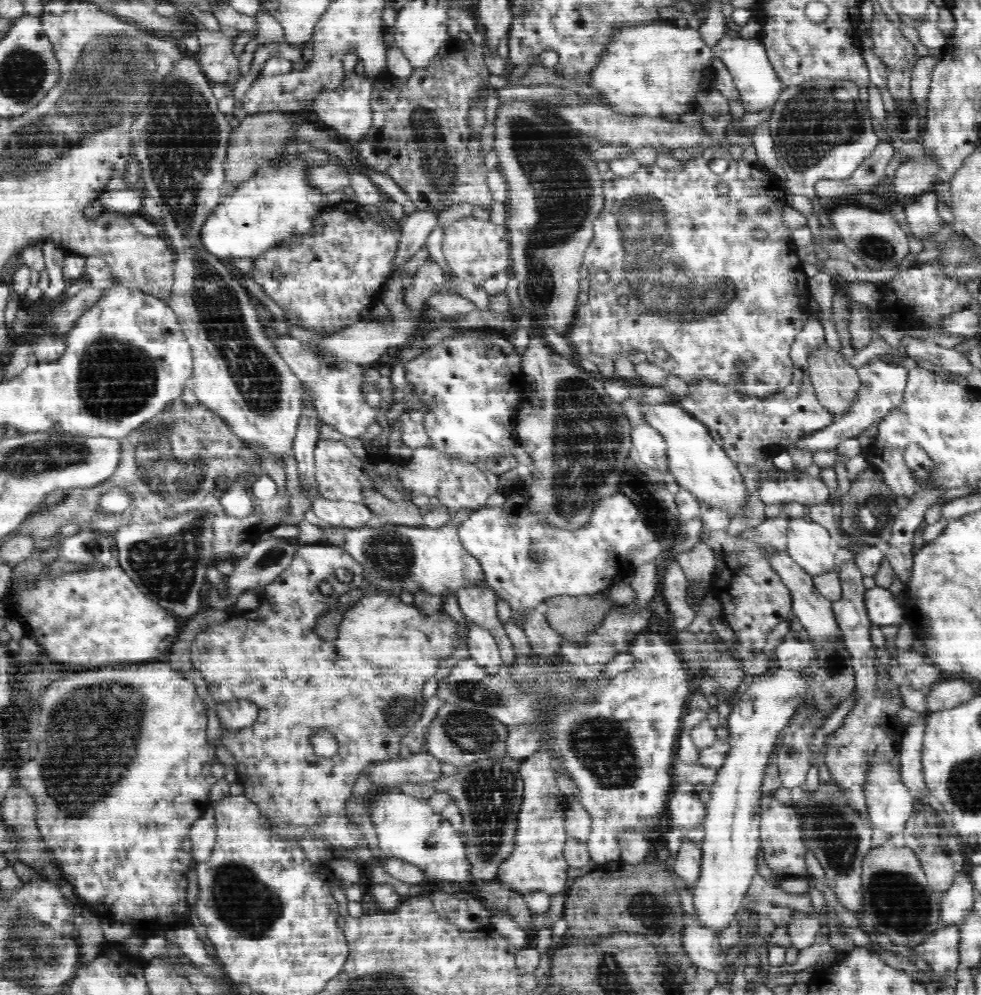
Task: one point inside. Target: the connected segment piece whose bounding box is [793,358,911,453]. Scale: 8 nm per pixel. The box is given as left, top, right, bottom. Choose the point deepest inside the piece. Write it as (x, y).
(883, 384)

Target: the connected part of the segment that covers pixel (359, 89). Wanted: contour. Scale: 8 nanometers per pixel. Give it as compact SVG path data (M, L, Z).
M356 72L351 73L344 78L337 90L323 91L322 94L314 98L314 102L312 102L313 118L322 127L336 130L337 134L343 136L342 138L345 138L350 144L359 144L373 122L372 109L370 109L372 86L374 86L374 78L366 76L364 73L361 76L358 76Z

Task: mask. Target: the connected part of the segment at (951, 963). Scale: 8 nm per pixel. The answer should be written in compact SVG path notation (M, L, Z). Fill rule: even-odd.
M959 925L939 928L926 938L926 942L913 948L915 958L924 959L935 976L945 978L957 971L960 962L959 942Z

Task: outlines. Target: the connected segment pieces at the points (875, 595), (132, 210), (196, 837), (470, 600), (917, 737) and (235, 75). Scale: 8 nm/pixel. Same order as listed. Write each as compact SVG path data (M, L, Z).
M876 586L865 593L865 608L872 623L883 626L902 625L904 608L898 604L897 596L888 589Z
M138 185L117 191L107 189L102 194L102 198L97 199L97 203L104 210L129 216L130 214L136 214L137 210L140 210L145 196L144 188L139 188Z
M208 810L190 829L192 852L197 862L208 860L216 842L216 823L214 810Z
M486 580L459 589L455 596L466 618L470 618L470 622L492 633L497 642L503 665L512 666L516 662L516 650L504 625L498 619L497 598L494 590L488 587Z
M919 718L915 723L908 725L902 739L903 743L899 744L902 781L915 799L922 798L929 792L924 782L921 763L924 735L925 723L923 718Z
M232 27L217 29L200 28L198 36L200 50L195 53L201 70L212 85L227 84L234 87L242 76L239 58L233 54L233 40L237 35Z

